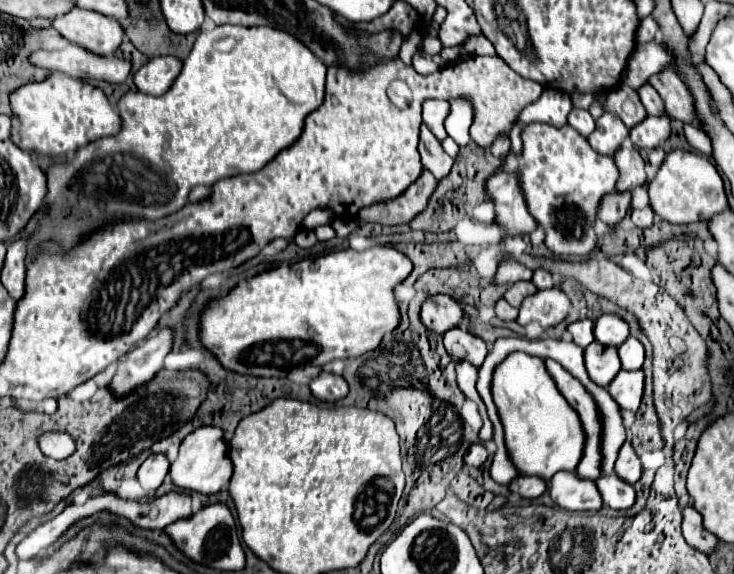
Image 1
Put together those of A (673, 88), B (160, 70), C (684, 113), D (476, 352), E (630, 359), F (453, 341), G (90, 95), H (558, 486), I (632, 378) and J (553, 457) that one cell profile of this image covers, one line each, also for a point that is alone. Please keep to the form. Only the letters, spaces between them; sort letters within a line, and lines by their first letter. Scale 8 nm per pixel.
A C
B
D F
E
G
H
I
J

